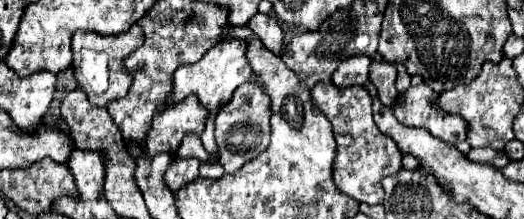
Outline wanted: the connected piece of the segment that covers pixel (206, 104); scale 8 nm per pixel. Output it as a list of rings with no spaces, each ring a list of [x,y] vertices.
[[[228,39],[226,43],[218,43],[216,47],[208,49],[208,53],[200,61],[178,67],[174,73],[172,93],[166,99],[166,107],[172,107],[174,103],[186,99],[188,95],[196,95],[204,109],[208,109],[210,113],[216,113],[218,107],[222,107],[232,99],[232,93],[236,91],[238,85],[250,81],[252,71],[250,71],[250,65],[246,63],[244,51],[246,51],[246,43]]]

